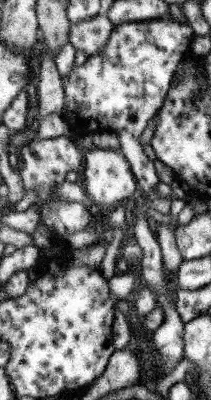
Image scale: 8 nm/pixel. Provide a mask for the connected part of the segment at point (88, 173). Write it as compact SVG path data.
M98 149L84 151L83 155L83 183L85 195L91 200L91 209L96 214L106 214L113 210L122 201L129 200L135 188L135 179L130 171L129 163L119 149Z

